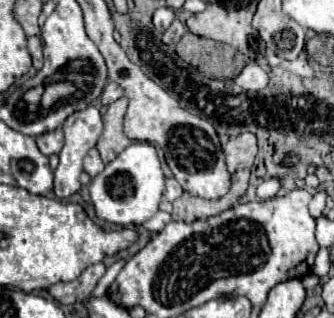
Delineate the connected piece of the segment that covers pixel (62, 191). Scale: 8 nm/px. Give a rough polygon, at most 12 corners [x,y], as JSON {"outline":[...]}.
{"outline":[[94,105],[64,121],[66,143],[54,171],[54,193],[80,189],[82,161],[98,142]]}

